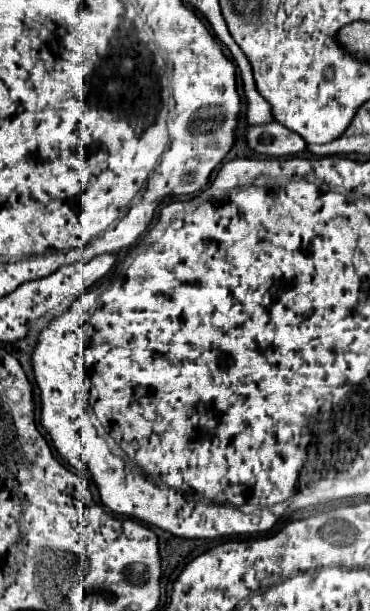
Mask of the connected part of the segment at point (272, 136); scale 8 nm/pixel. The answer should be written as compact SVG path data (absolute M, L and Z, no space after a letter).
M268 122L260 126L246 128L246 144L256 150L258 154L282 158L282 156L296 156L306 150L306 142L286 126L278 122Z

